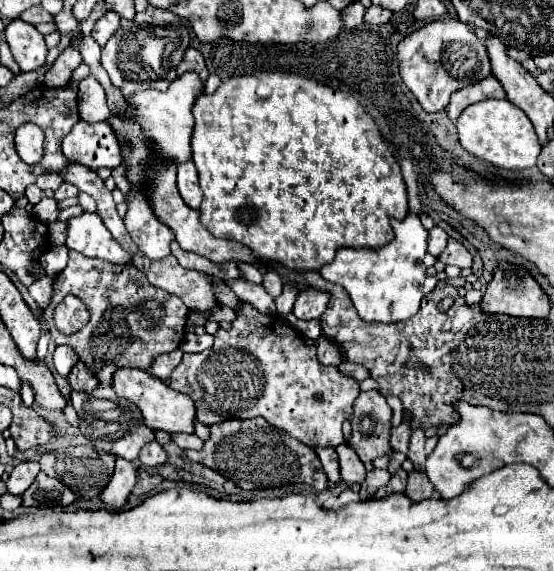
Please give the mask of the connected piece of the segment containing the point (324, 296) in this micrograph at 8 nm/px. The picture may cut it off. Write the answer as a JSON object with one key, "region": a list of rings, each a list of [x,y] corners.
{"region":[[[302,289],[298,293],[298,299],[294,303],[294,309],[292,313],[298,317],[298,319],[304,319],[304,321],[310,321],[310,319],[318,319],[324,309],[328,305],[328,293],[324,291],[318,291],[318,289]]]}

